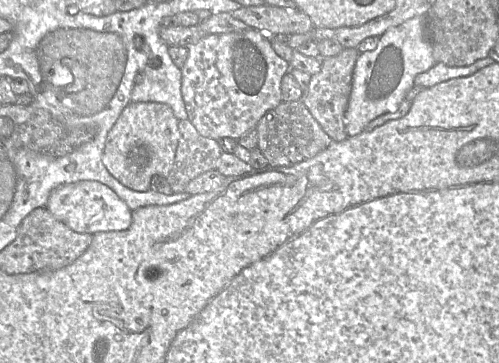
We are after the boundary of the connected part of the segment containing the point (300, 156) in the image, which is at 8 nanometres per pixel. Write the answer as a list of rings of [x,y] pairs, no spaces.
[[[301,100],[291,102],[281,101],[277,107],[264,114],[255,128],[258,134],[257,148],[267,159],[268,168],[289,167],[313,158],[333,142]]]

